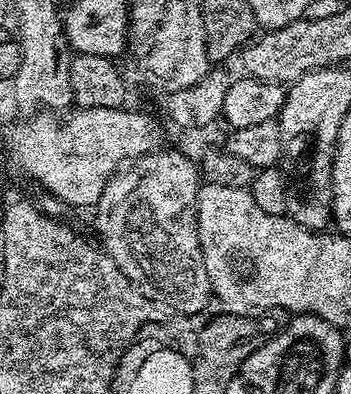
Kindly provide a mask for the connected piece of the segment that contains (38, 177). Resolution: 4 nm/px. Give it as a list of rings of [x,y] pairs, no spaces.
[[[77,107],[61,116],[41,111],[34,117],[37,118],[26,127],[25,138],[17,149],[17,161],[31,180],[42,185],[44,192],[72,208],[74,205],[77,209],[92,210],[114,173],[143,154],[162,148],[160,127],[147,114],[132,113],[129,107]]]

